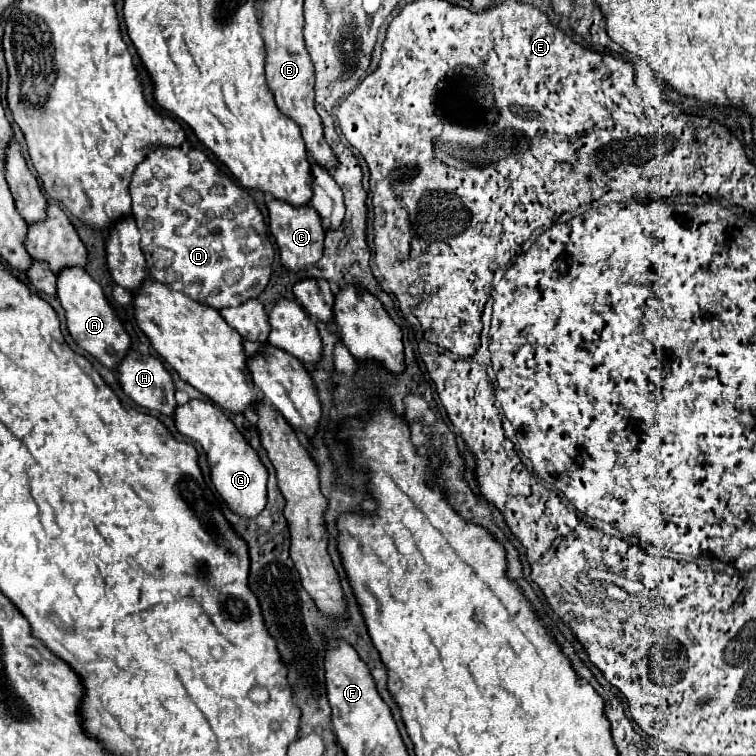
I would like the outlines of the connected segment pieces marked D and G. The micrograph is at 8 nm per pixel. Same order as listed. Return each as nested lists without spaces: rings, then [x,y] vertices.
[[[157,147],[135,167],[129,191],[133,197],[131,211],[141,233],[141,249],[147,257],[151,279],[215,309],[237,307],[267,287],[275,249],[263,213],[249,191],[241,189],[205,151],[191,147],[185,153],[181,147]]]
[[[191,399],[189,403],[179,405],[175,409],[173,419],[181,435],[199,441],[205,449],[211,465],[213,485],[229,503],[229,507],[241,517],[255,517],[257,513],[261,513],[267,503],[267,469],[261,463],[255,449],[233,425],[233,421],[217,405],[201,399]]]

